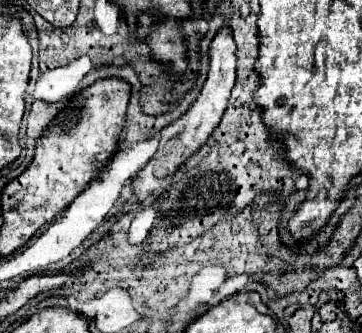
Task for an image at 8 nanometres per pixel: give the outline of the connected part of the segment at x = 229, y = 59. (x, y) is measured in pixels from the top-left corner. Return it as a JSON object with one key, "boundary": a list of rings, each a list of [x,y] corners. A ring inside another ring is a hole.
{"boundary":[[[224,26],[224,28],[218,30],[214,40],[210,42],[210,48],[208,48],[208,76],[202,84],[202,90],[200,90],[198,98],[192,102],[188,112],[184,112],[174,124],[170,124],[162,130],[162,140],[160,140],[160,146],[156,150],[156,154],[134,178],[134,198],[132,200],[136,204],[148,206],[152,202],[152,198],[160,196],[170,186],[170,180],[172,180],[174,172],[182,164],[186,164],[186,160],[192,154],[196,154],[200,150],[200,146],[208,140],[208,136],[218,126],[218,122],[220,122],[220,118],[226,110],[230,90],[234,88],[234,80],[236,80],[236,42],[232,38],[232,30],[228,26]]]}

